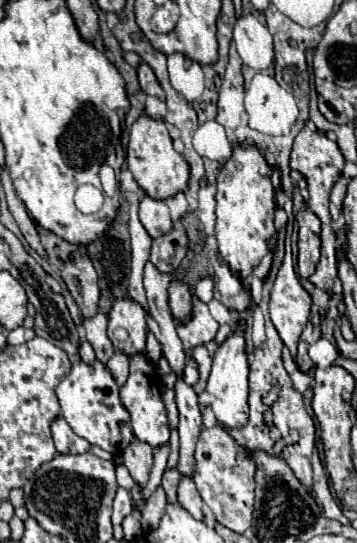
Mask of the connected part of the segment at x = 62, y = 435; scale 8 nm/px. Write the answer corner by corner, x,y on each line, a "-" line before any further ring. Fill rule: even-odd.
63,417
55,419
51,425
51,433
53,433
53,441
59,453
69,453
69,455
81,455
81,453
89,453
91,451
91,443
87,443
85,439
77,437
73,433
73,429
65,423

